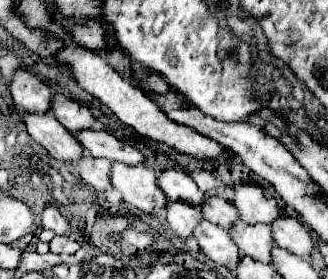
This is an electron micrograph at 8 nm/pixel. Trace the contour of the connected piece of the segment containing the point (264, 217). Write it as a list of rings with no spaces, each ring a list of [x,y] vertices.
[[[242,183],[234,187],[236,197],[234,197],[234,205],[240,211],[240,221],[246,225],[272,225],[274,217],[282,215],[274,195],[268,191],[264,191],[260,185],[250,185],[250,183]]]

